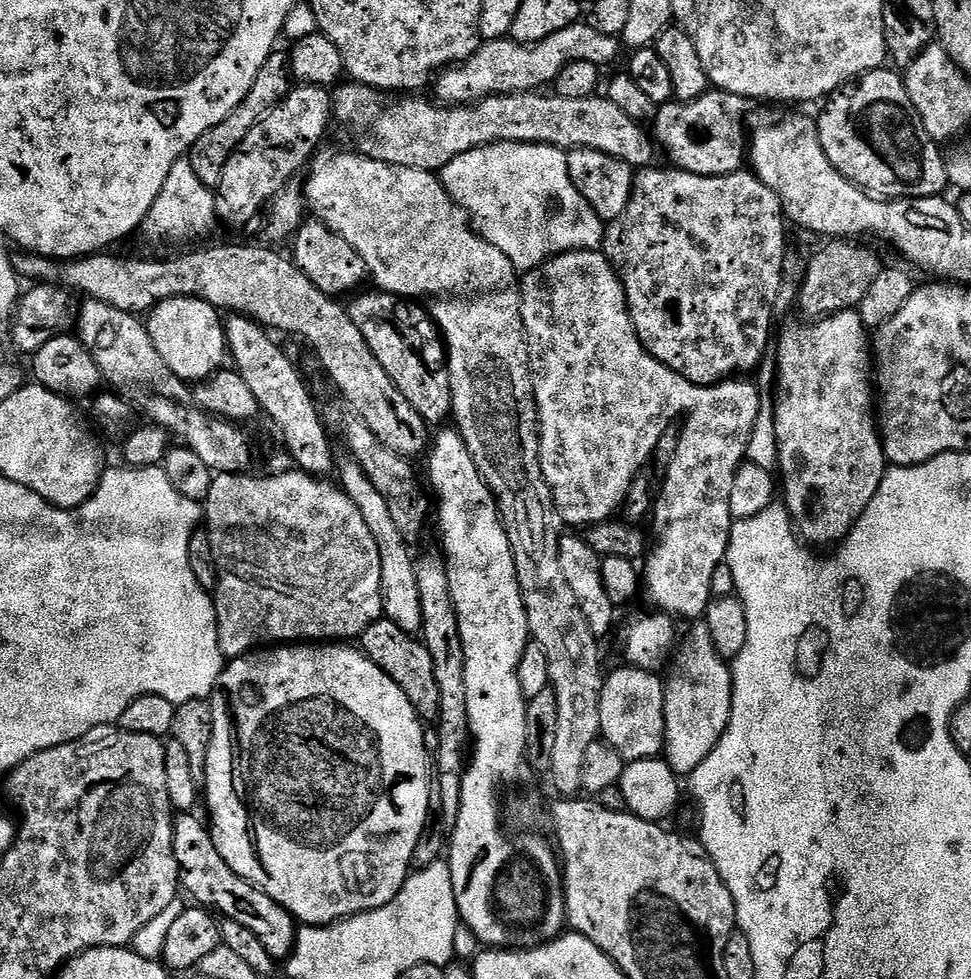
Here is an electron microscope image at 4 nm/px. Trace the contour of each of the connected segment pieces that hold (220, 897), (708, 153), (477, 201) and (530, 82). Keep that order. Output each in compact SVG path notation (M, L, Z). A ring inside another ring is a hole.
M176 828L176 857L180 863L180 883L183 891L193 896L197 905L215 910L223 919L238 922L246 926L262 946L266 946L273 961L284 962L296 947L298 921L274 898L270 898L261 888L255 888L249 880L244 880L218 854L212 841L211 831L204 828ZM217 908L217 909L216 909ZM220 912L221 913L220 913Z
M709 90L685 104L669 102L656 109L650 131L671 163L699 176L725 176L741 171L750 152L750 132L744 129L749 101L729 92Z
M487 144L466 154L458 154L458 158L440 169L438 175L444 189L468 213L472 231L490 242L490 246L498 246L498 250L502 250L521 273L531 272L563 252L591 252L603 245L605 221L598 218L590 202L586 202L574 186L565 149L549 144ZM548 208L557 208L560 213L555 216Z
M577 22L566 26L566 30L558 30L554 34L550 34L550 38L546 38L542 42L537 44L520 44L517 40L511 38L505 38L503 40L484 40L481 43L479 50L469 60L465 60L462 64L457 64L455 66L449 66L439 73L435 77L434 85L436 84L436 96L435 99L439 101L441 105L444 106L455 106L457 104L474 104L477 100L484 100L488 96L505 96L511 92L534 92L543 89L543 84L551 85L558 78L558 74L562 70L566 70L566 66L570 66L570 62L594 62L601 66L607 66L607 64L612 64L616 60L616 55L622 52L622 44L617 37L611 36L610 34L602 34L599 30L594 30L594 26L590 26L586 22Z

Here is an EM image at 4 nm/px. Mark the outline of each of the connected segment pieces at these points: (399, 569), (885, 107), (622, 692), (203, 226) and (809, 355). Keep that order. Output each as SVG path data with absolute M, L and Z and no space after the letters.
M355 462L340 472L338 477L344 493L352 499L354 506L358 506L358 514L366 518L366 526L370 526L370 534L374 534L374 542L378 542L378 554L382 562L382 594L384 595L384 616L394 626L402 626L409 634L416 634L423 629L424 614L422 612L422 598L418 596L418 578L414 563L414 552L408 549L409 541L394 526L394 518L390 515L390 506L378 490L374 490L374 482L366 478L366 474Z
M883 67L864 73L851 84L841 88L823 105L824 113L818 116L822 150L826 150L826 158L834 162L834 166L848 181L877 198L941 195L945 191L943 188L949 187L944 165L945 153L940 153L941 145L932 140L930 134L926 134L922 118L910 102L910 94L904 85L903 75L899 71L888 71L887 67Z
M619 667L605 675L600 695L600 735L603 743L609 744L626 762L659 757L664 751L665 681L645 668Z
M187 158L174 162L170 175L162 186L162 191L158 194L158 198L154 198L154 206L150 206L150 214L146 214L144 219L142 233L144 232L145 238L152 244L184 244L187 240L196 240L199 236L210 235L215 224L218 224L215 191L207 188L202 178L194 174L194 166L190 166Z
M849 310L846 312L834 312L830 316L826 316L817 319L815 322L804 322L808 324L792 324L784 333L780 336L780 349L776 352L776 365L774 365L774 371L776 374L776 426L777 426L777 454L779 456L778 472L784 475L784 484L782 480L782 500L786 505L788 513L792 516L793 525L801 537L809 545L820 546L816 544L832 544L835 545L837 542L844 539L848 535L848 532L863 516L866 506L870 506L870 502L874 498L874 494L878 494L878 486L882 482L886 471L886 461L884 458L884 442L880 439L880 429L878 427L877 417L874 415L874 352L870 347L870 332L869 329L865 328L862 318L860 317L859 311Z

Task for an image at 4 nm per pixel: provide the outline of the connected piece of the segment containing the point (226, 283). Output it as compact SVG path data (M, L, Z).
M220 244L217 248L200 248L197 252L184 252L181 256L172 256L169 260L126 260L112 254L82 256L75 260L57 260L35 254L20 254L15 257L16 271L21 277L29 276L37 285L51 284L59 286L81 297L106 302L106 306L114 306L114 310L122 310L133 314L148 314L156 305L192 296L207 304L213 304L218 310L237 316L248 316L255 320L261 328L276 332L289 332L292 336L301 336L316 351L320 364L326 375L355 411L355 417L366 422L374 436L387 449L394 450L399 456L408 459L423 457L429 449L432 434L429 425L420 414L406 401L405 396L393 384L393 380L382 370L378 358L362 338L362 332L348 314L347 307L337 297L327 296L287 255L275 252L272 248L259 248L256 244Z

